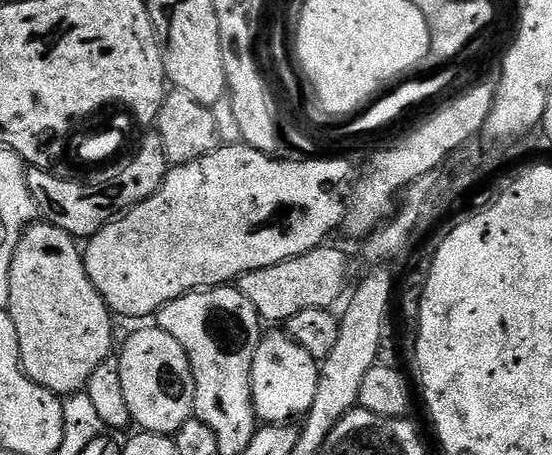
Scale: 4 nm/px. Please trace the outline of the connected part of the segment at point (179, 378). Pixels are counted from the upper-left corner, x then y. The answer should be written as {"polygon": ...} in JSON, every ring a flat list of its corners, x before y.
{"polygon":[[151,324,148,330,129,335,117,357,121,368,121,392,125,392,132,423,149,434,174,436,195,412,195,381,185,348,181,348,169,332]]}

